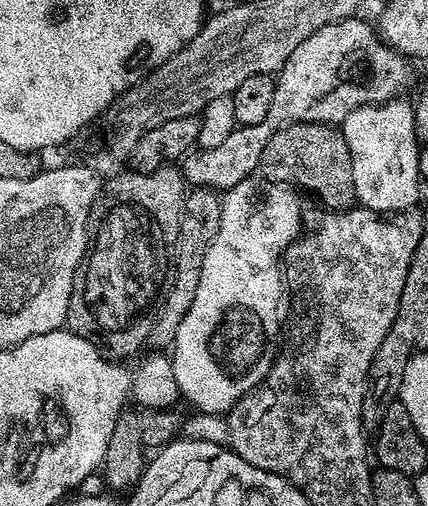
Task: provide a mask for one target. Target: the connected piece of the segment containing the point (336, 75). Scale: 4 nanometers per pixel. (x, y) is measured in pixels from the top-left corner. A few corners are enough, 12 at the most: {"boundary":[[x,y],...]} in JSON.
{"boundary":[[333,21],[276,73],[267,118],[179,164],[233,188],[289,124],[337,126],[409,84],[372,23]]}

